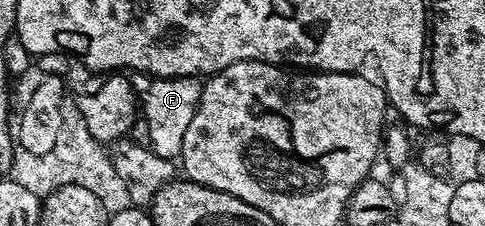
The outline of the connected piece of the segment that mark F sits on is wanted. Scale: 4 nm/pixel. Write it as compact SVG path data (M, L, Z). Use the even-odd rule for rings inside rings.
M133 72L131 79L133 89L137 91L140 115L145 118L151 132L148 147L159 154L159 158L173 160L180 157L187 126L191 126L191 118L195 118L199 106L202 81L196 76L150 76L144 72Z

